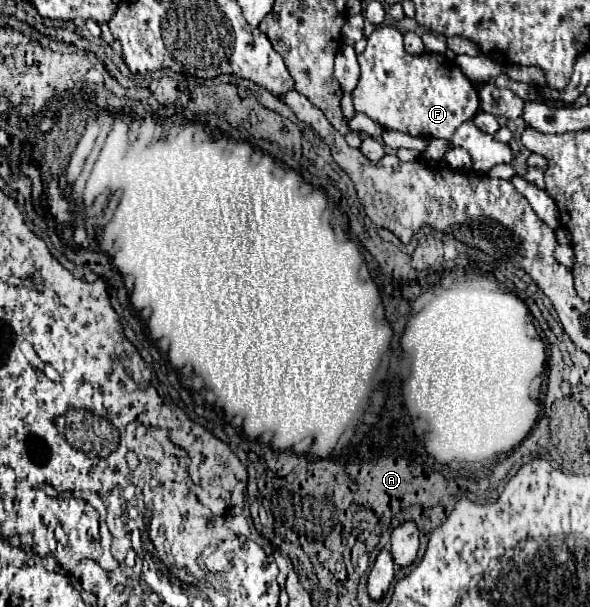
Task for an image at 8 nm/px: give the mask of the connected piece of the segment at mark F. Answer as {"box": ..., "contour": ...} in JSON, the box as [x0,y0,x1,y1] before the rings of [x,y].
{"box":[352,26,480,138],"contour":[[[378,26],[368,36],[368,46],[358,56],[358,62],[362,76],[352,92],[354,108],[388,130],[410,136],[450,138],[454,130],[462,122],[472,120],[480,108],[474,82],[470,82],[452,60],[434,52],[420,56],[408,54],[402,46],[402,34],[394,26]]]}

